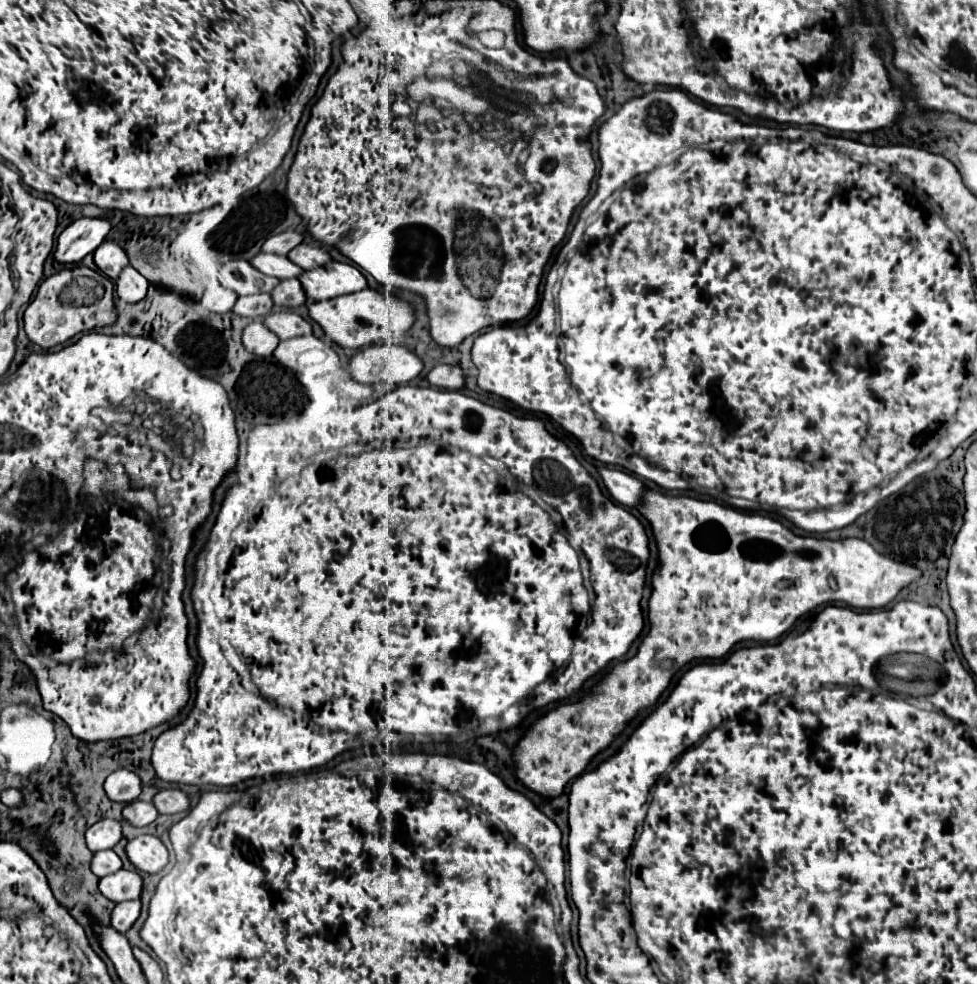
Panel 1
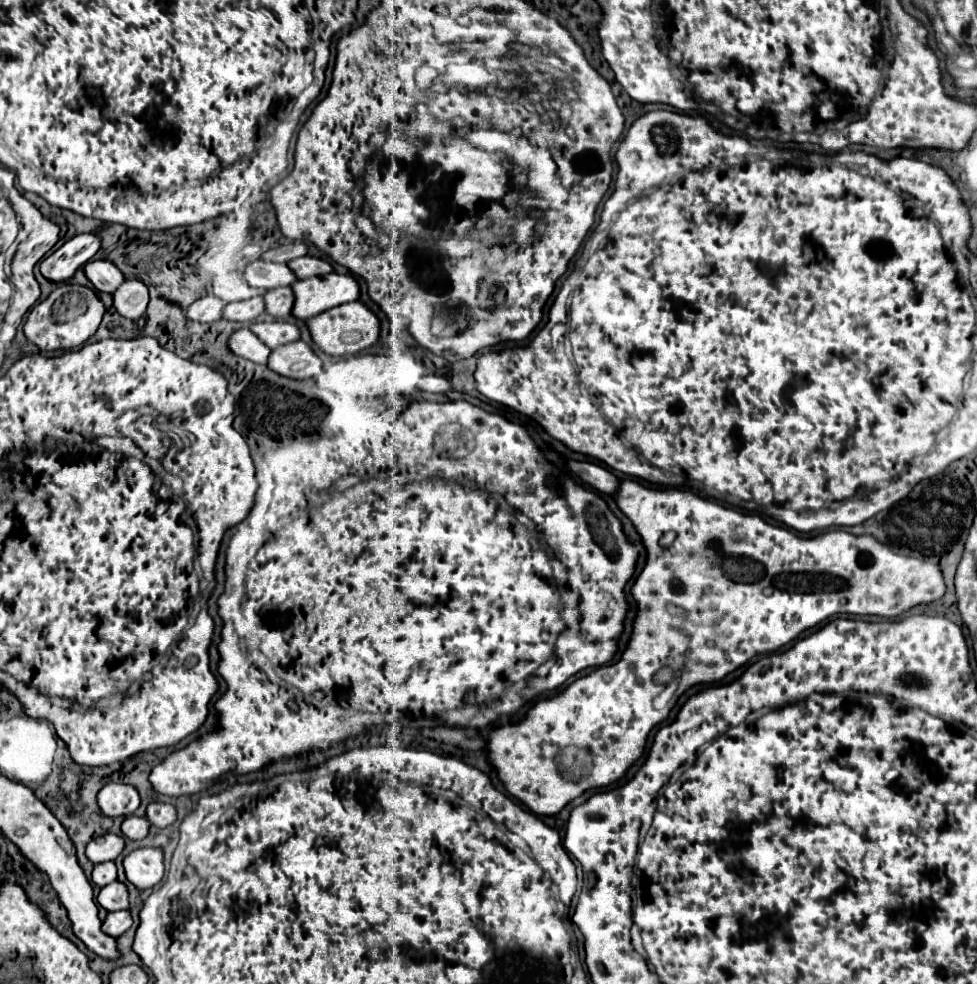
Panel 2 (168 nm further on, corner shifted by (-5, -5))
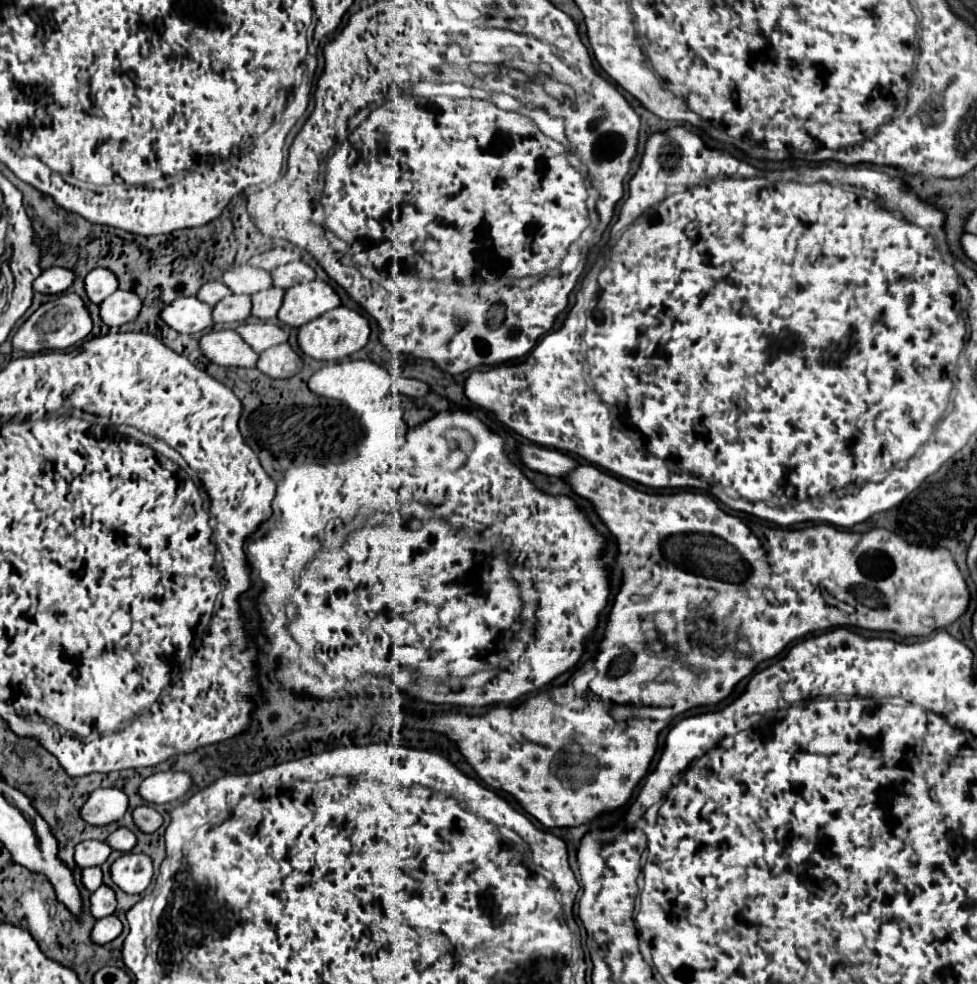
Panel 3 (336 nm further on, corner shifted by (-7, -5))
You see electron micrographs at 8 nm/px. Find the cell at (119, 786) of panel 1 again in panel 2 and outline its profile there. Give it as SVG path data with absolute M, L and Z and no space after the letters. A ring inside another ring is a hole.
M108 783L98 791L98 807L106 817L128 817L140 805L140 795L132 785Z

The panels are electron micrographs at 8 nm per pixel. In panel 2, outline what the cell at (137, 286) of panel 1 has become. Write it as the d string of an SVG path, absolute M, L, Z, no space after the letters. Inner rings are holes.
M128 279L112 295L112 301L114 301L114 309L122 317L138 321L148 305L148 287L138 279Z

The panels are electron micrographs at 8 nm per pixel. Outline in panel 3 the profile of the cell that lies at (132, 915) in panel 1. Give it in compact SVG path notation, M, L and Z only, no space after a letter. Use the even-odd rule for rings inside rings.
M108 915L96 921L94 929L92 929L92 941L98 945L110 943L112 939L116 939L122 933L122 923L116 915Z

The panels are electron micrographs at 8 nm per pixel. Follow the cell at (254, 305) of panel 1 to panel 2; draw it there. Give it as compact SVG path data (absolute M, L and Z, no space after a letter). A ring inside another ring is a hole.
M252 297L246 301L236 301L236 303L228 303L222 309L222 317L228 321L254 321L264 313L264 303L262 297Z

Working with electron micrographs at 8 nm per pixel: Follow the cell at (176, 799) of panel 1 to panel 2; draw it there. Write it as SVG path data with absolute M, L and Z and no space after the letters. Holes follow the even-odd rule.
M150 803L146 807L146 819L154 825L154 827L168 827L174 823L176 819L176 809L172 805L166 803Z

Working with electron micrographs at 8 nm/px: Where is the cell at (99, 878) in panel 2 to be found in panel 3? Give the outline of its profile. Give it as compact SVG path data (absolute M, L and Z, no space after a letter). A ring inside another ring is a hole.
M88 867L82 871L82 883L86 885L86 889L96 891L102 885L102 869L100 867Z

